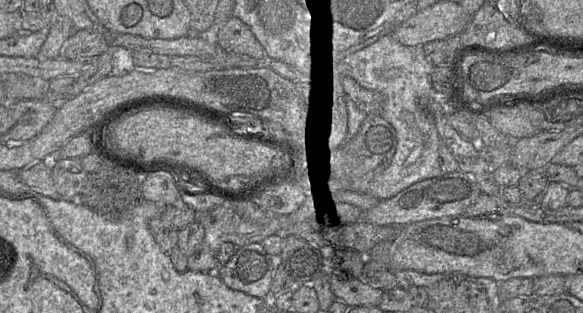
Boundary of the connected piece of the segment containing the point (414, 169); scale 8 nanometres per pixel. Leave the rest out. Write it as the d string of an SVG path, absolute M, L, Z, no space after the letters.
M386 34L375 42L348 53L338 63L338 79L343 75L350 75L362 87L386 95L380 116L394 127L397 147L390 163L367 183L367 194L380 200L391 198L416 182L442 175L439 163L442 140L434 120L427 112L428 101L438 97L431 82L433 67L425 56L423 45L404 45L393 34Z

